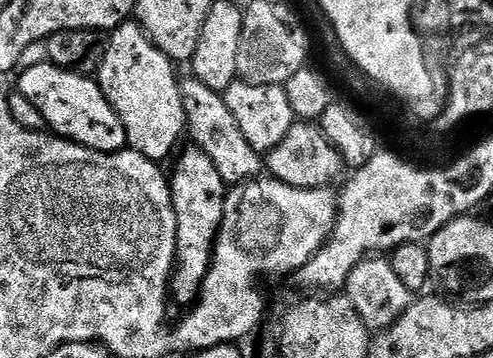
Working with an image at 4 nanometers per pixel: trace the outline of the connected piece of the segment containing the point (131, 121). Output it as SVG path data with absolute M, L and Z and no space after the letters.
M128 19L109 34L104 63L100 63L96 74L98 86L104 91L112 111L116 111L120 123L124 123L127 146L149 161L165 162L165 157L179 148L178 140L187 132L180 73L174 69L177 69L175 62L170 61L168 55L164 55L164 51L160 51L160 47L152 43L152 39L138 25L137 20Z

